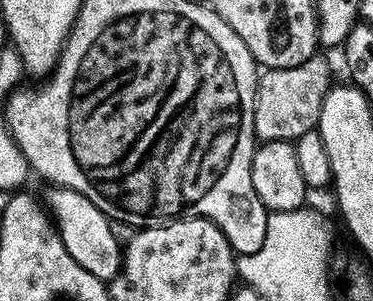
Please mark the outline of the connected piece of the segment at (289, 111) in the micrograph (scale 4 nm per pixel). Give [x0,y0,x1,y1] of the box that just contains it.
[255,54,333,142]

